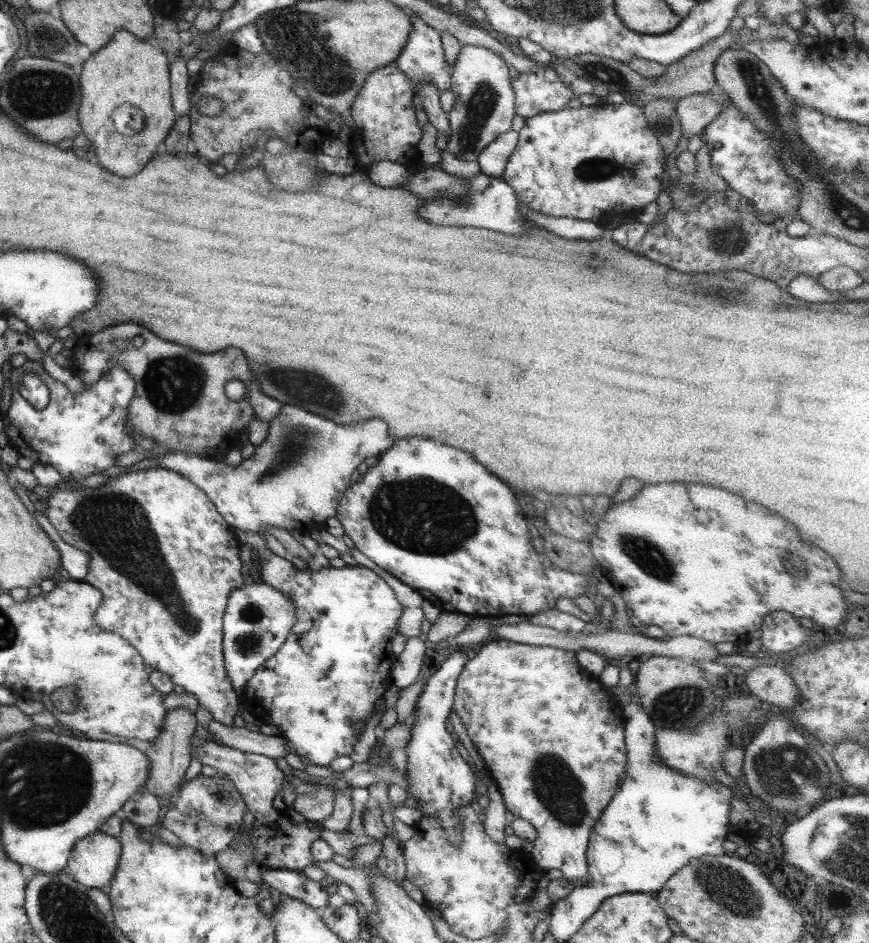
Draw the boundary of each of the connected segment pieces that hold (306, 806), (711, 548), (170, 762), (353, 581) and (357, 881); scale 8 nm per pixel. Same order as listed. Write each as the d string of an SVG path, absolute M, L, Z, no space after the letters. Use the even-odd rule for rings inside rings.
M318 785L313 791L296 797L291 807L297 814L301 814L304 820L320 822L330 817L335 803L333 793L333 790Z
M655 484L655 486L643 486L641 492L637 492L633 498L624 500L618 504L611 504L610 510L604 518L599 519L595 524L595 533L589 539L591 556L595 558L597 565L601 568L602 574L608 579L615 591L621 595L628 612L636 616L636 622L644 625L653 624L661 628L664 638L687 635L693 638L701 638L707 642L731 642L737 644L740 641L746 641L750 638L752 632L759 630L763 617L775 610L783 610L796 619L808 618L817 626L825 631L839 633L839 628L845 614L850 610L851 604L845 604L839 586L841 578L840 572L837 572L833 560L809 546L807 542L801 542L793 526L789 526L783 518L775 516L771 510L765 510L759 504L745 502L743 498L729 494L719 488L705 488L701 484Z
M177 707L166 712L164 722L162 722L162 731L152 742L151 747L144 751L145 756L149 759L150 767L143 787L147 789L149 795L157 798L157 801L163 805L168 804L171 794L178 790L178 787L184 782L183 775L191 759L190 736L197 731L194 713L186 708Z
M237 530L235 536L237 536L237 542L240 546L245 544L251 547L251 550L255 550L257 553L257 564L259 564L261 584L267 586L273 586L275 590L279 590L281 594L285 594L287 598L292 600L294 604L296 621L290 628L287 638L281 644L281 648L274 653L266 662L263 662L261 666L255 669L255 672L251 675L251 678L245 682L244 689L242 690L241 700L244 704L245 715L247 718L251 718L256 722L273 724L281 730L280 735L285 737L287 741L290 741L299 757L305 764L314 764L317 766L327 766L331 760L336 757L347 758L352 750L352 746L357 742L353 739L351 728L352 724L359 719L363 719L369 716L373 709L373 703L377 698L382 696L383 692L389 688L391 679L389 678L389 669L391 668L391 662L395 660L395 656L391 652L391 638L395 634L397 628L397 621L401 614L401 605L395 599L395 592L389 589L389 586L385 584L384 580L379 578L374 569L370 569L361 565L349 566L345 565L342 568L334 567L322 567L318 572L311 569L295 569L289 562L288 558L279 558L273 555L266 548L265 540L262 538L262 534L247 534L241 533Z
M331 860L314 861L314 865L320 868L325 875L331 876L339 883L346 884L352 890L356 902L359 902L367 913L376 913L374 912L372 896L370 896L370 882L361 868L353 866L343 868Z

